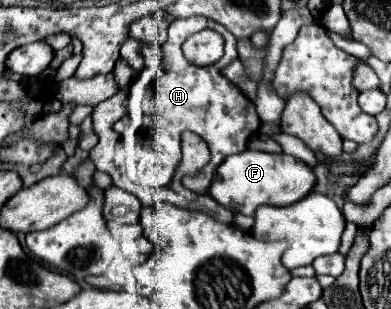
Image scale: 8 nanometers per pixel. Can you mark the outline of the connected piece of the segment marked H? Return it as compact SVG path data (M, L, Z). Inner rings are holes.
M204 16L176 18L176 20L172 20L172 24L168 28L168 40L162 46L162 50L164 50L164 58L162 58L162 66L160 66L160 76L154 84L154 110L150 116L150 148L140 148L140 152L136 152L140 184L150 186L150 188L164 188L168 182L172 182L174 172L182 160L180 134L184 130L192 130L206 140L212 158L210 158L210 164L206 164L198 174L184 176L182 184L188 190L206 192L212 182L212 176L216 172L216 166L226 156L244 152L250 136L254 136L260 128L260 118L256 114L254 104L236 88L236 84L232 84L222 74L222 68L226 68L238 56L236 54L236 38L222 24L216 24L214 20L208 20ZM204 28L210 28L210 30L222 34L226 48L224 48L224 56L216 64L200 68L200 66L190 64L184 58L182 42L188 36L192 36L194 32L200 32Z

